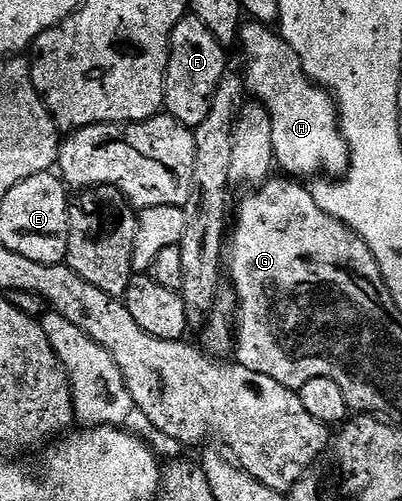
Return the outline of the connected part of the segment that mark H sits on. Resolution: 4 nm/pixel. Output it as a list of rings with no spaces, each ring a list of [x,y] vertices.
[[[248,20],[240,27],[239,41],[248,53],[246,86],[255,101],[270,112],[274,124],[276,166],[296,180],[315,179],[320,169],[328,176],[344,176],[348,172],[348,141],[340,131],[340,115],[335,98],[324,87],[316,85],[302,68],[300,57],[271,25]]]

